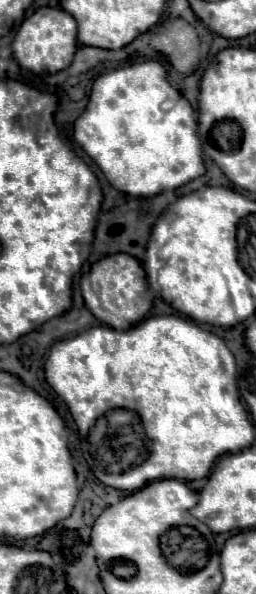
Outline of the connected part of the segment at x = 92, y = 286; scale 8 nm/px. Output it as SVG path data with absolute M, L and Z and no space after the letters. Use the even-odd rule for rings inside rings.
M114 254L114 256L106 256L106 258L98 260L91 266L90 271L82 276L80 286L88 310L100 322L104 322L116 330L126 330L126 328L138 324L146 316L144 310L148 310L152 306L152 298L144 298L144 294L148 292L146 272L142 272L140 262L128 254Z

